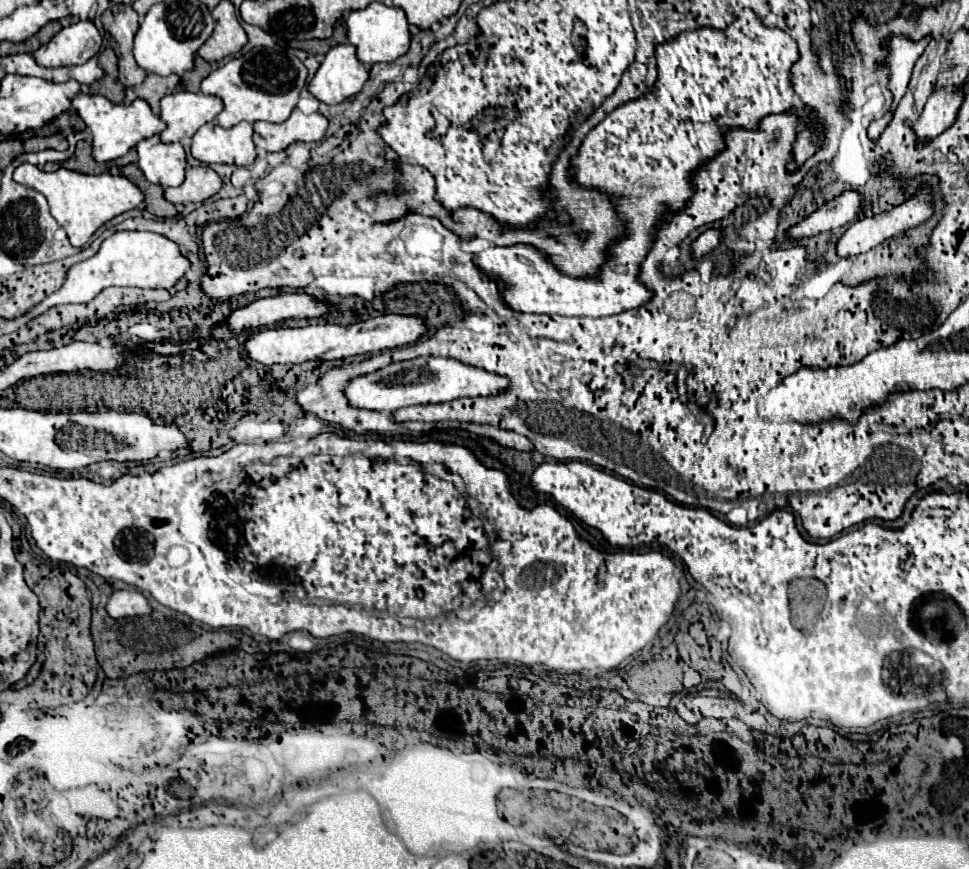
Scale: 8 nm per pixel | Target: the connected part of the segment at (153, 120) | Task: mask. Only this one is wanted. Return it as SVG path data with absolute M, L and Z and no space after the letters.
M80 92L72 100L72 108L78 112L78 116L84 120L84 124L92 132L92 154L94 154L94 160L98 160L98 162L110 162L110 160L124 156L140 140L160 134L166 128L166 124L160 120L160 116L156 116L150 110L148 102L144 102L144 100L134 100L132 104L122 106L122 104L112 104L104 96Z

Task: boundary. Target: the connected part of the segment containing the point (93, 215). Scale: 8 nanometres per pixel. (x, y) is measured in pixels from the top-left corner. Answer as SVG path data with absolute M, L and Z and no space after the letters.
M32 164L18 166L14 170L14 178L18 184L38 190L46 196L50 204L50 212L56 218L56 222L66 230L70 244L80 248L88 242L88 238L108 220L114 216L128 212L132 208L138 208L144 202L144 194L126 178L112 176L112 174L100 174L100 176L88 176L72 170L56 170L56 172L44 172Z

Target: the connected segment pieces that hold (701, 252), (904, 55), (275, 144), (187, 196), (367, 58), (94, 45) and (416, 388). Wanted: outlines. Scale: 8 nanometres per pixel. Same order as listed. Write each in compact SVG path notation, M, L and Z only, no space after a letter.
M706 228L692 244L690 244L690 252L692 252L692 260L700 260L704 256L708 256L722 240L722 230L720 228Z
M892 36L892 42L890 42L892 54L888 56L888 66L890 66L890 70L892 70L890 90L894 92L892 110L894 110L894 106L898 104L898 100L904 96L906 86L908 86L908 80L910 80L910 74L912 74L912 66L914 66L914 62L918 60L918 56L924 52L926 42L928 42L928 40L910 42L910 40L902 38L902 36Z
M294 108L290 118L282 124L256 122L254 144L266 152L282 152L294 142L320 142L326 128L328 120L322 114L302 114Z
M196 166L186 170L186 180L178 188L166 188L164 196L172 204L204 202L222 188L220 176L210 166Z
M372 2L364 10L350 12L348 20L348 40L350 44L356 46L356 54L360 62L364 64L376 64L376 62L394 62L402 54L408 52L410 48L410 30L408 30L408 20L404 10L400 8L388 8L382 2Z
M90 20L62 28L48 44L34 52L34 60L44 68L80 66L98 54L102 38Z
M414 358L406 362L394 362L372 374L354 378L346 388L346 396L350 406L380 410L380 412L394 412L416 404L442 404L442 402L474 398L474 396L488 398L488 396L506 392L508 384L510 380L506 376L486 372L482 368L458 362L454 358Z

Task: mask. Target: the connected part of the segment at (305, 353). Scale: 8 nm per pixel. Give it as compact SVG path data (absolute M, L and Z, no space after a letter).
M382 314L376 318L360 320L350 326L340 324L308 324L302 328L270 328L256 332L244 346L252 360L272 364L302 364L306 360L342 360L356 354L380 352L386 348L400 348L418 342L428 332L426 320L416 314Z

